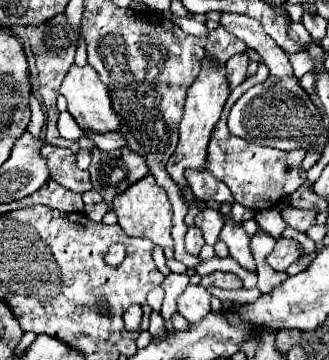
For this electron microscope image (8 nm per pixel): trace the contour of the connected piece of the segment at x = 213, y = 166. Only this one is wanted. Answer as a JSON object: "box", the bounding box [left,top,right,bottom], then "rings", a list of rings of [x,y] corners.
{"box":[207,66,307,210],"rings":[[[259,66],[257,74],[249,80],[245,80],[243,84],[239,84],[225,108],[223,108],[223,114],[211,134],[211,140],[209,140],[209,148],[207,148],[207,170],[219,178],[221,182],[225,182],[229,186],[229,190],[233,192],[235,200],[251,210],[263,210],[263,208],[271,208],[271,206],[277,206],[283,196],[287,194],[293,194],[301,184],[307,182],[307,170],[303,170],[301,162],[305,158],[305,148],[297,148],[297,150],[291,150],[291,152],[283,152],[283,150],[275,150],[275,148],[265,148],[265,146],[255,146],[247,140],[241,140],[241,138],[235,138],[229,130],[227,130],[227,116],[229,116],[229,110],[231,106],[239,100],[239,96],[243,96],[251,86],[255,84],[261,84],[263,80],[267,80],[269,76],[269,70],[265,66]]]}

